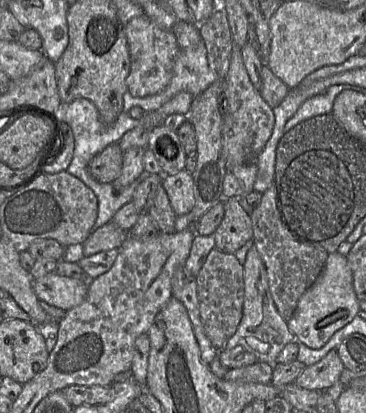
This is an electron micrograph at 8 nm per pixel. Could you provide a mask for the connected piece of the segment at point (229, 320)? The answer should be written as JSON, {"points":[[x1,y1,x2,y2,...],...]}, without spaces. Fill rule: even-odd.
{"points":[[212,249,196,276,199,311,205,333,212,345,225,349,228,340,235,334,243,312,244,269,234,254]]}

